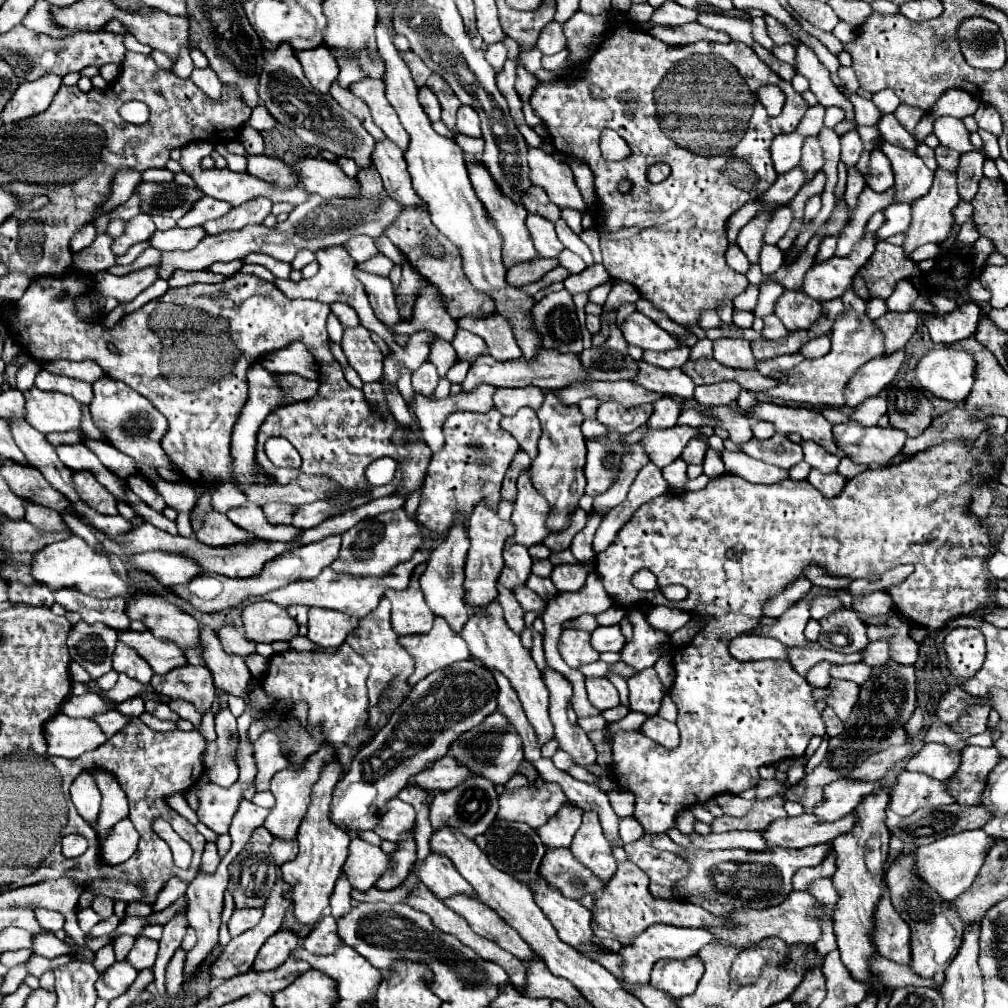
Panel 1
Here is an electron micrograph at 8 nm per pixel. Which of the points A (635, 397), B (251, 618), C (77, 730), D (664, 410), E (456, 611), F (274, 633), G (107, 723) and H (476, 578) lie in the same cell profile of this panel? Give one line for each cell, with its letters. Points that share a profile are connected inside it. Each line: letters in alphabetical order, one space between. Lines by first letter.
A
B F
C
D
E
G
H

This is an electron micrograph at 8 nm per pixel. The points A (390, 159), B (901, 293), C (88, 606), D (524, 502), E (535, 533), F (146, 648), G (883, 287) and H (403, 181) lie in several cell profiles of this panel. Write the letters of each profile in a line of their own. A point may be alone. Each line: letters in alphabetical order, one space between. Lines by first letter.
A H
B
C
D E
F
G

